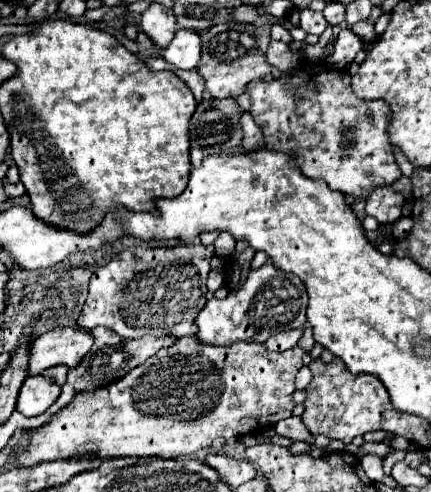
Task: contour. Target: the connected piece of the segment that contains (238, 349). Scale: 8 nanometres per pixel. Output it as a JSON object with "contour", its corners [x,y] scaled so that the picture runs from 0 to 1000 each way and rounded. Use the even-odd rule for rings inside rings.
{"contour":[[[701,667],[650,675],[608,699],[548,695],[538,703],[478,703],[450,687],[413,687],[394,707],[367,711],[334,740],[316,744],[288,768],[260,776],[209,801],[176,801],[158,825],[116,850],[111,862],[74,874],[70,911],[46,915],[37,935],[46,947],[79,947],[107,935],[167,931],[176,923],[227,919],[232,931],[274,927],[371,927],[371,931],[422,931],[441,927],[464,911],[492,902],[497,890],[557,890],[561,882],[603,878],[640,866],[650,854],[677,841],[682,817],[682,768],[701,748],[701,728],[715,720],[687,703],[701,683]]]}

